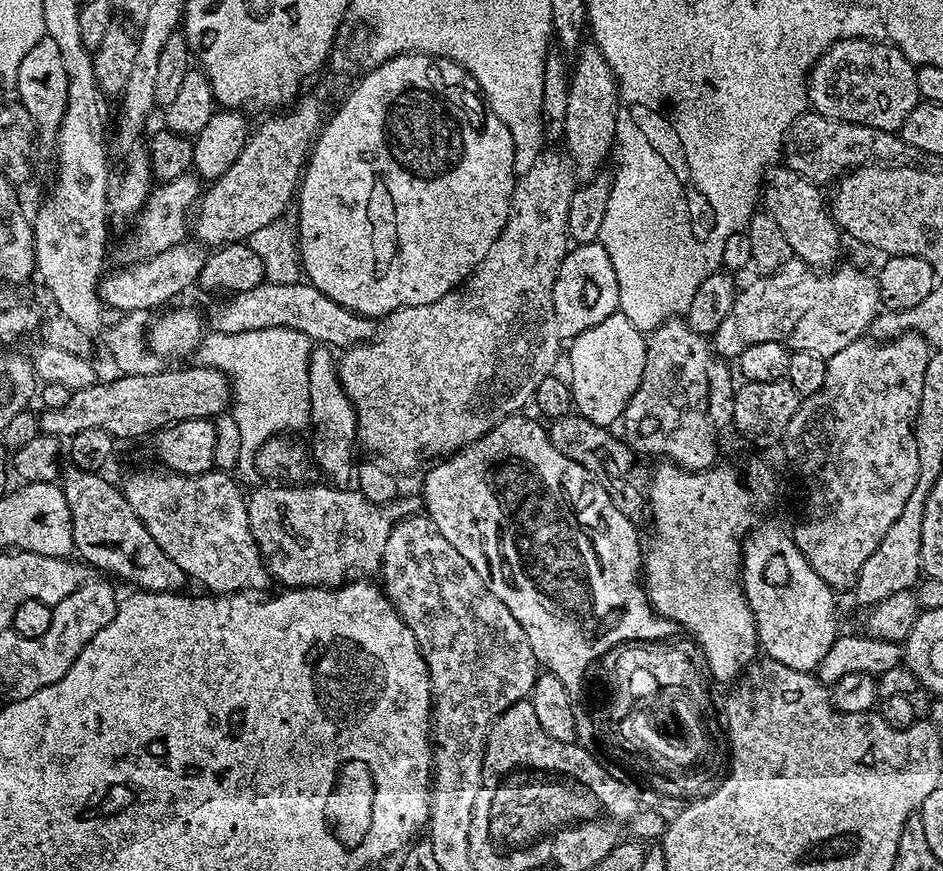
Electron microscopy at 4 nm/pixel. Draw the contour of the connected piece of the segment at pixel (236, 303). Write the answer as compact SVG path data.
M299 282L290 285L263 283L254 290L237 292L227 298L220 298L216 305L206 312L206 324L213 332L242 334L244 331L266 330L267 328L289 328L300 331L313 345L333 344L339 350L347 350L376 339L377 321L363 316L322 294L314 285Z

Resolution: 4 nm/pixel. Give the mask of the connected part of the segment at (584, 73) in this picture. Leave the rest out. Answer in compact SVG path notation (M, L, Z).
M591 42L581 43L575 53L576 65L570 68L569 97L566 107L563 147L572 161L572 170L577 181L587 182L601 171L600 163L609 159L616 142L616 109L620 98L616 87L616 76L611 66L600 53L600 45Z

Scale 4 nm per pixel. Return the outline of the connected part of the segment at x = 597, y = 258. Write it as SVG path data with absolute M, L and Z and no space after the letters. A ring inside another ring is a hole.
M599 241L571 247L560 263L554 284L555 326L562 340L573 340L619 309L617 274Z

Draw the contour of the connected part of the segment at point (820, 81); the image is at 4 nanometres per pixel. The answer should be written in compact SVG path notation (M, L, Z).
M839 40L816 59L808 74L811 111L826 118L899 133L906 114L921 103L916 70L917 65L911 64L894 44L883 40Z

